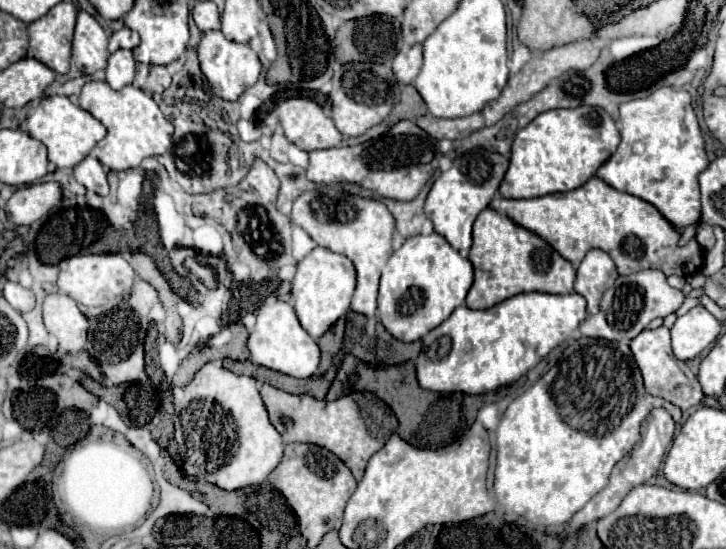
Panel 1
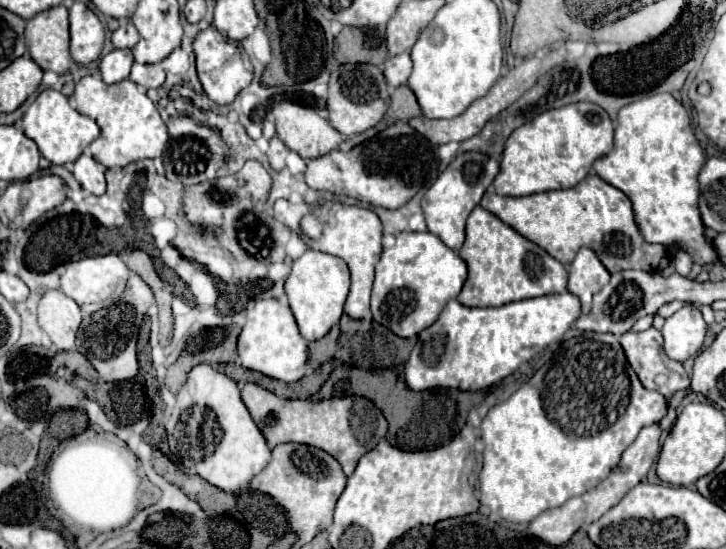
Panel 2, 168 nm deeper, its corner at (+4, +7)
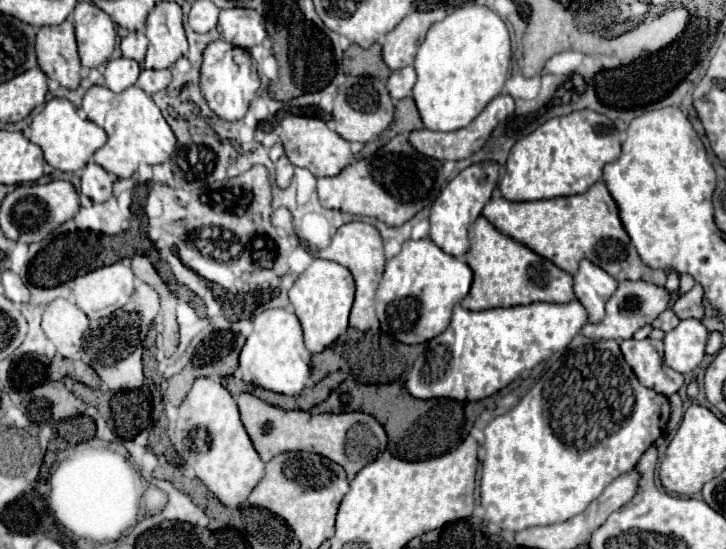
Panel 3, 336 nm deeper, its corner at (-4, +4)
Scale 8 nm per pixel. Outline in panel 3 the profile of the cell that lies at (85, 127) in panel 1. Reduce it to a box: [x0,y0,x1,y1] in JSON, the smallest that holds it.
[30,98,106,172]

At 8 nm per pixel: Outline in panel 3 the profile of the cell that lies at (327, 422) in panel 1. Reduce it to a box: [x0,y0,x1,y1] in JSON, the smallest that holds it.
[236,392,388,480]

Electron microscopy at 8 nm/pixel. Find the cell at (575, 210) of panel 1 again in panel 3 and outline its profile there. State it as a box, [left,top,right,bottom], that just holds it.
[482,182,666,286]

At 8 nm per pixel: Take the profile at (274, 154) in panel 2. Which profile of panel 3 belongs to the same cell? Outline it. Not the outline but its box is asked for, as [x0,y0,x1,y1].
[276,156,294,188]

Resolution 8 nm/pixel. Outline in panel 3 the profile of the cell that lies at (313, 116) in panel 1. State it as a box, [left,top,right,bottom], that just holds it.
[280,114,350,176]

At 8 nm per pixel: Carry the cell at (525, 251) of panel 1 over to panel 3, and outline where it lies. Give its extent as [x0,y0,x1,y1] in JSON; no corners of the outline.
[462,216,574,310]

